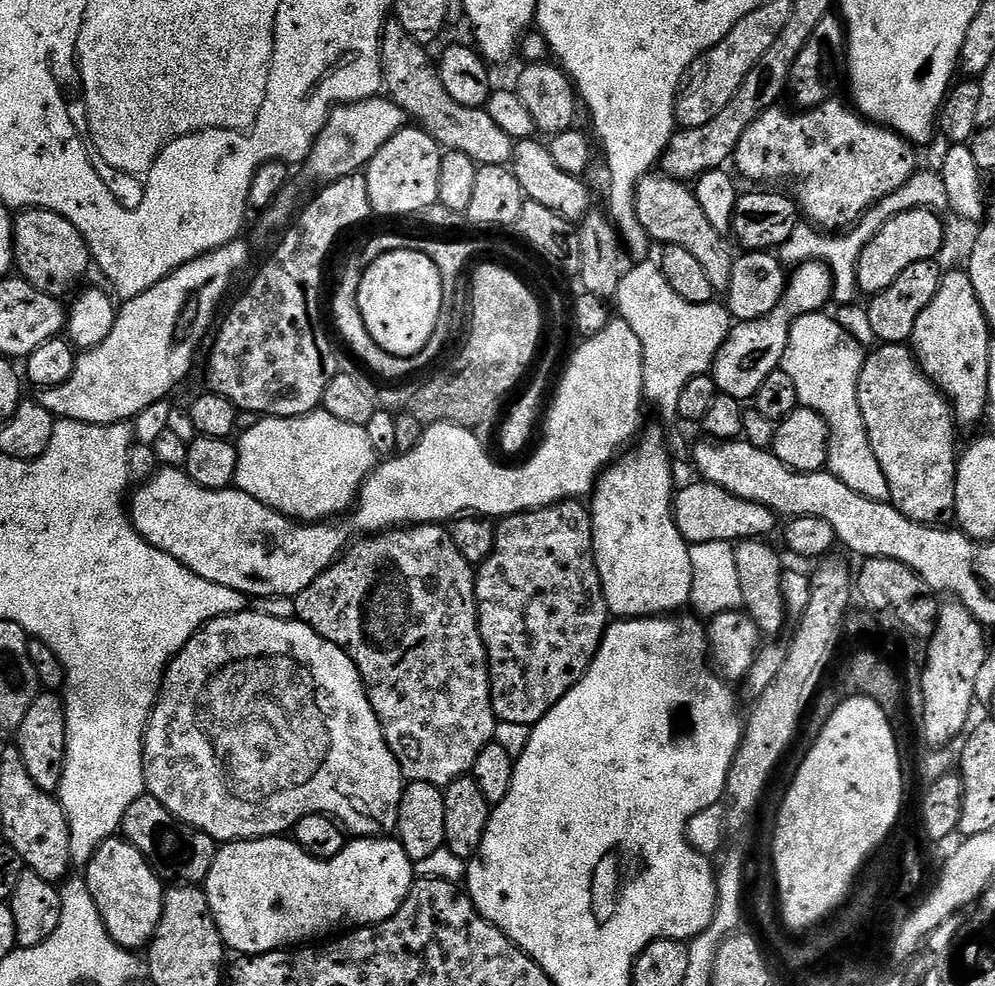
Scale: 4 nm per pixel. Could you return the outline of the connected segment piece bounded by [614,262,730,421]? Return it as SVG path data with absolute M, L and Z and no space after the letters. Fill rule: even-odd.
M636 262L618 282L614 303L619 319L634 330L642 342L644 363L644 399L660 407L664 420L677 419L678 398L690 378L707 376L712 371L719 348L726 342L730 329L730 313L723 303L695 304L674 294L659 263Z

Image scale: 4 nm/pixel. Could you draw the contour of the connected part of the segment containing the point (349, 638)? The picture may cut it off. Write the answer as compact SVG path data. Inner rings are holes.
M436 522L397 526L357 540L360 541L357 544L356 541L349 543L335 564L331 564L318 578L314 578L314 582L310 582L310 586L306 586L306 590L294 597L296 619L310 626L322 638L334 642L334 646L338 646L352 659L360 672L360 679L364 681L364 691L368 693L370 706L380 719L386 742L396 756L405 781L430 782L435 788L443 790L459 776L471 773L478 754L482 754L487 744L493 743L498 723L492 709L492 687L488 681L488 652L482 642L480 619L476 613L476 572L473 565L459 552L458 546L454 546L451 531Z

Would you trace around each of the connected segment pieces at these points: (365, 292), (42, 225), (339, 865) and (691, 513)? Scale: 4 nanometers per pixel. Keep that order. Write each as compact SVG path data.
M402 248L395 252L382 254L366 271L358 286L358 310L362 310L362 322L366 322L366 330L370 330L370 338L396 356L414 356L423 351L430 342L430 336L437 325L438 314L442 307L442 278L434 262L426 254L414 249Z
M29 208L15 217L12 230L15 267L18 272L20 268L19 275L30 281L38 291L65 294L64 292L70 291L87 274L88 264L90 268L88 244L84 241L84 235L66 218L47 212L45 208Z
M263 836L260 840L233 840L225 843L217 851L210 866L210 874L204 879L202 887L208 896L214 922L225 945L231 951L233 948L236 954L261 956L264 952L279 952L321 938L332 938L345 930L381 924L394 915L398 906L402 906L413 883L414 861L395 838L352 838L337 856L319 860L306 854L306 850L302 850L302 846L298 846L291 838Z
M697 479L697 484L688 484L677 491L674 496L672 513L676 519L682 538L689 545L698 542L726 542L732 544L741 540L759 540L768 538L776 528L778 516L771 509L758 502L747 501L732 494L722 486L711 484L710 481Z

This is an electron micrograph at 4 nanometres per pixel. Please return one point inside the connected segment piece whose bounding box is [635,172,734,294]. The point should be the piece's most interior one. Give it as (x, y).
(668, 210)

